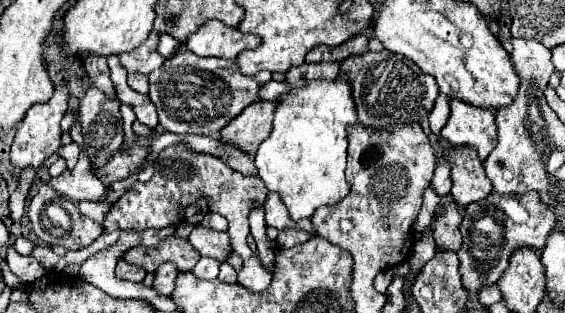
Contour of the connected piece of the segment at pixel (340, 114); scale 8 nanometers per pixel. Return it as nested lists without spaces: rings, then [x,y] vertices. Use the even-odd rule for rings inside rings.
[[[341,75],[333,81],[325,79],[303,81],[303,87],[291,87],[289,93],[279,95],[273,119],[273,131],[269,139],[265,139],[259,145],[259,151],[255,155],[255,165],[259,169],[259,177],[263,179],[265,187],[281,195],[293,221],[311,217],[317,207],[335,205],[349,193],[349,183],[345,181],[347,139],[349,139],[347,127],[355,123],[357,123],[357,109],[351,97],[351,85]]]

